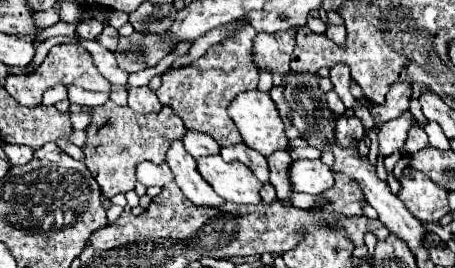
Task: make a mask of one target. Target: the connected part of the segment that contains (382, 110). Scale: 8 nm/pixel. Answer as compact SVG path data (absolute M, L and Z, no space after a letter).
M401 81L397 85L393 85L393 89L387 93L385 103L381 105L369 105L369 113L375 119L375 127L381 127L383 123L399 117L401 113L405 113L409 109L409 83Z

